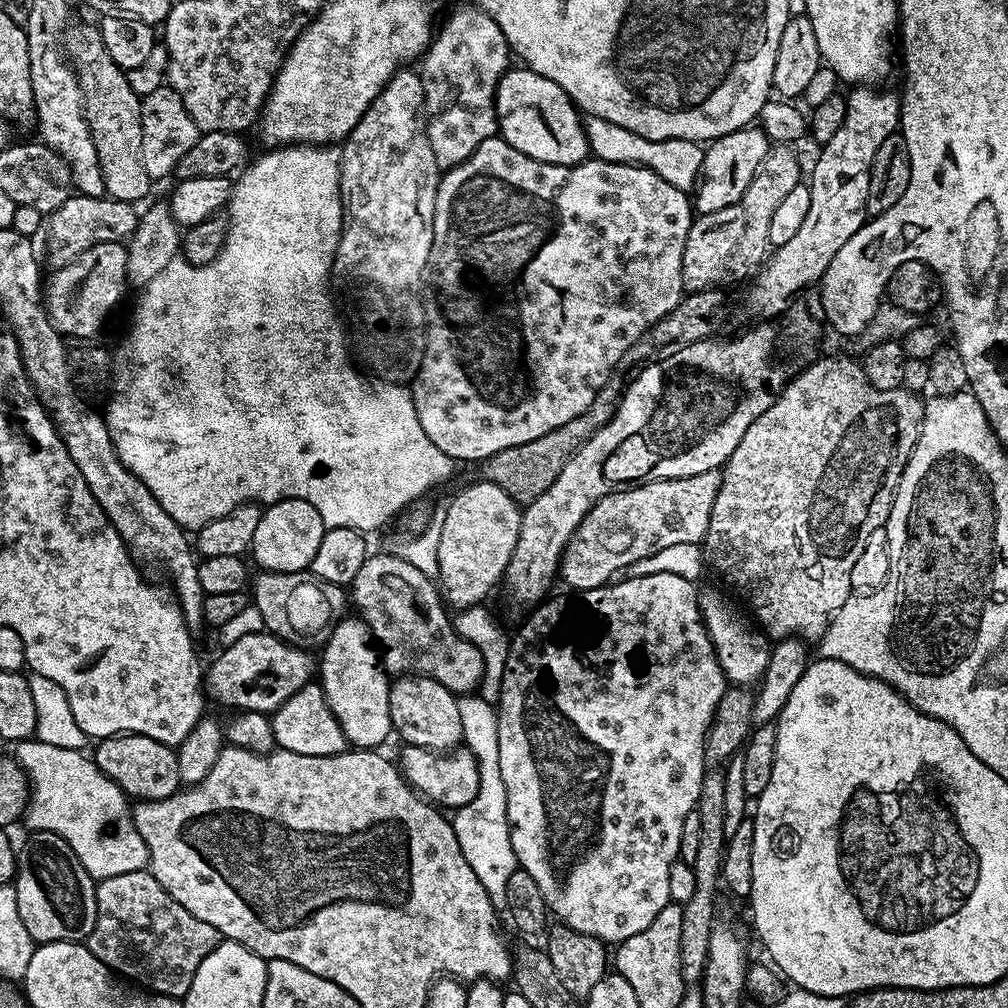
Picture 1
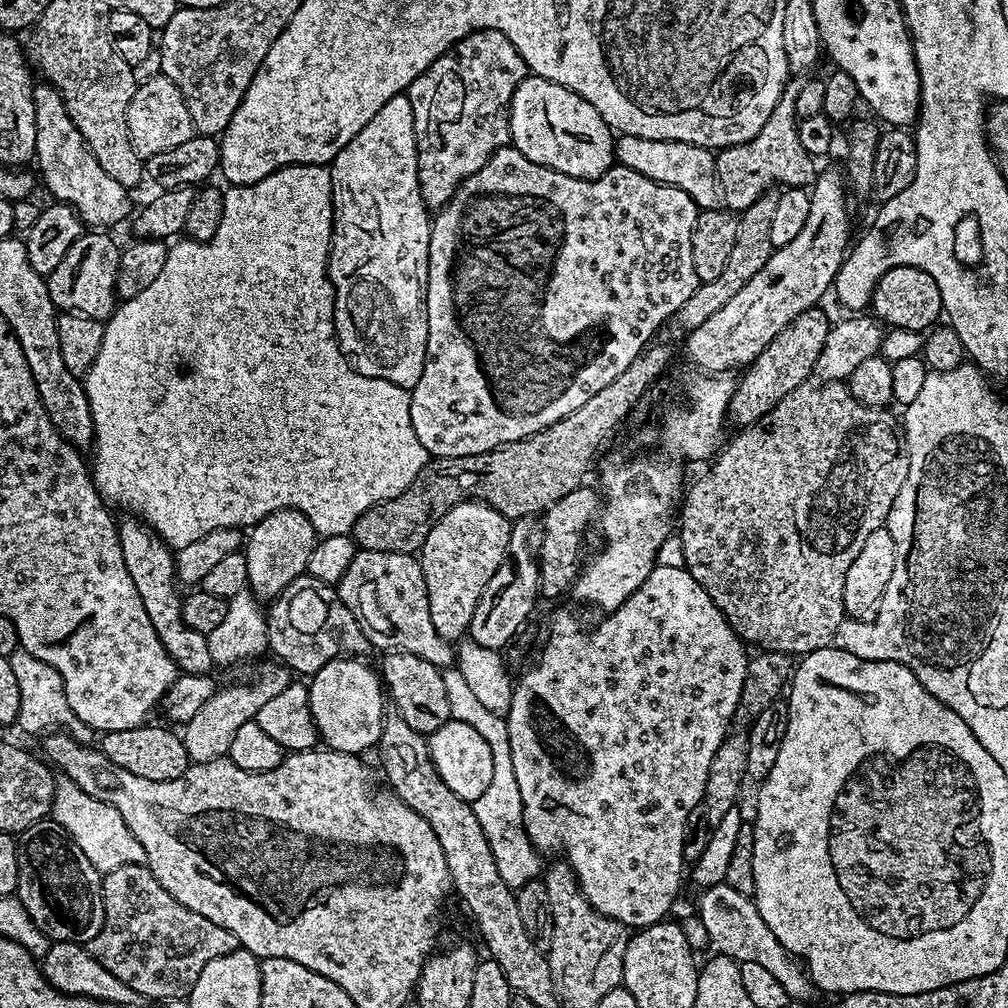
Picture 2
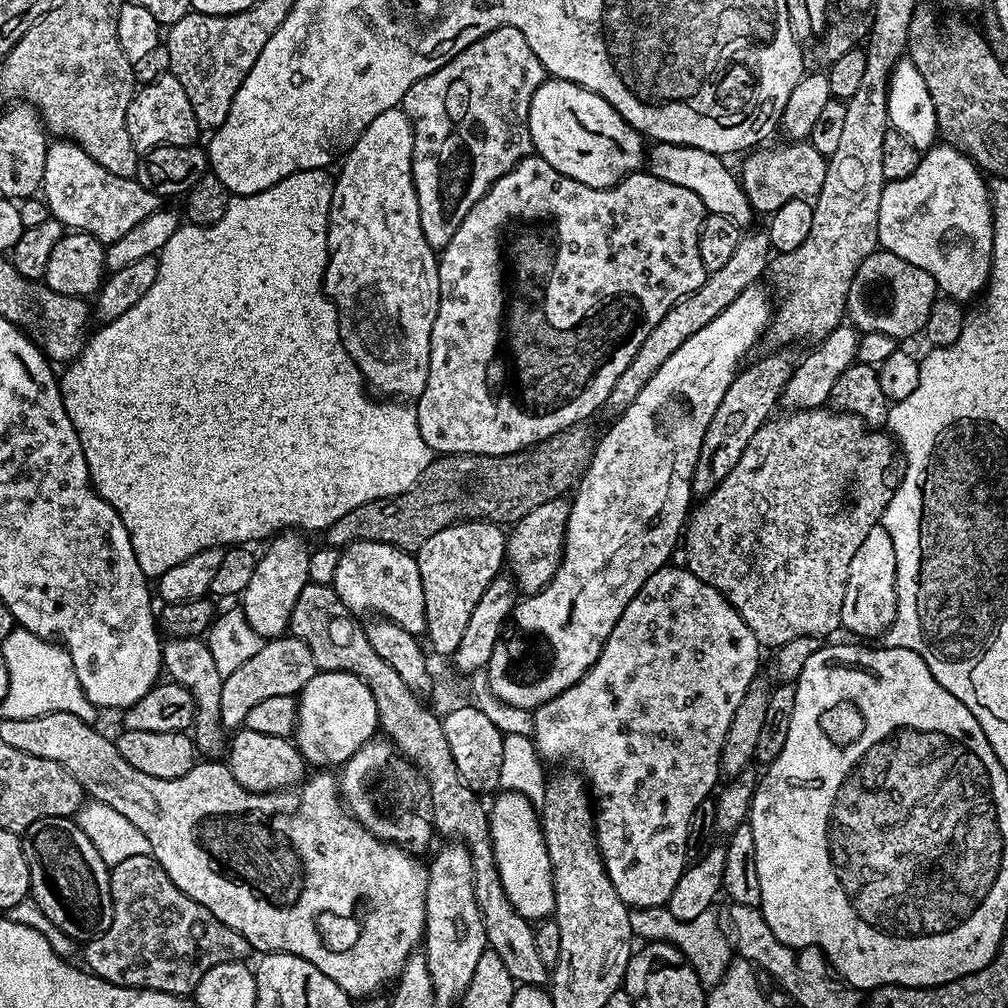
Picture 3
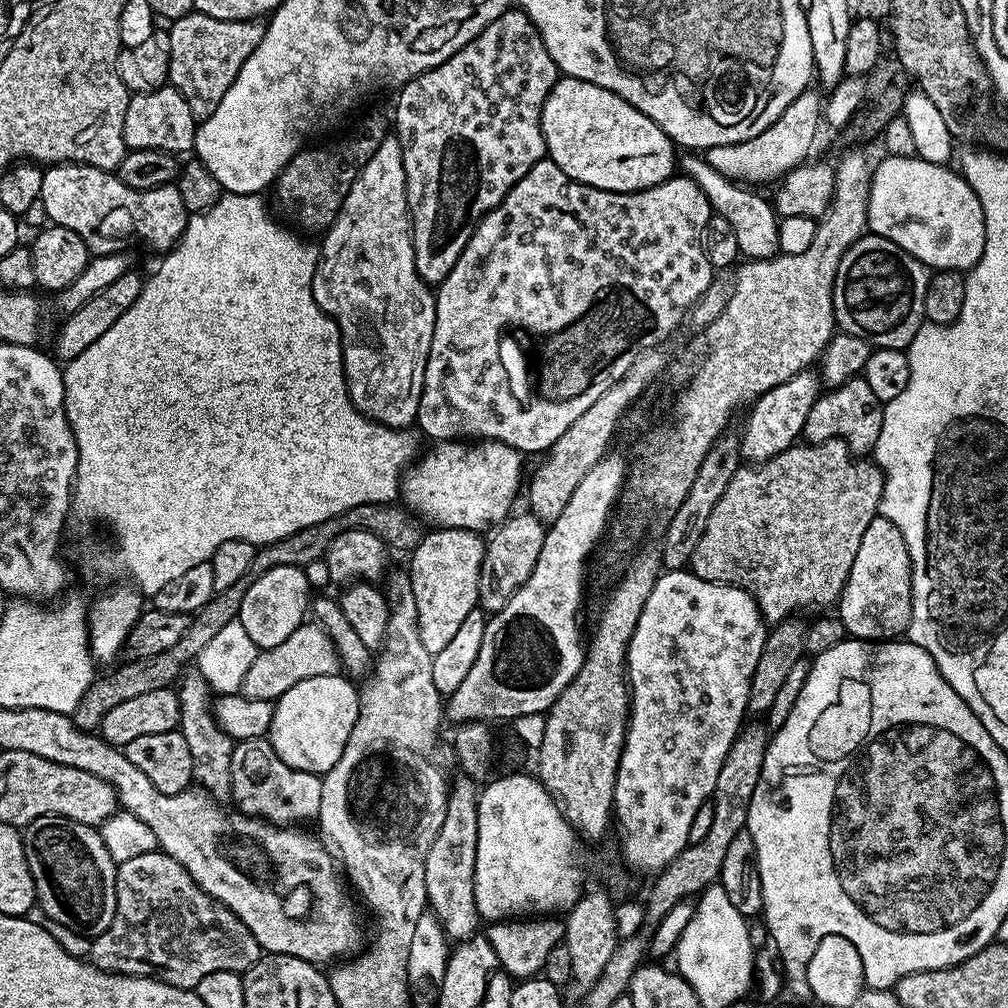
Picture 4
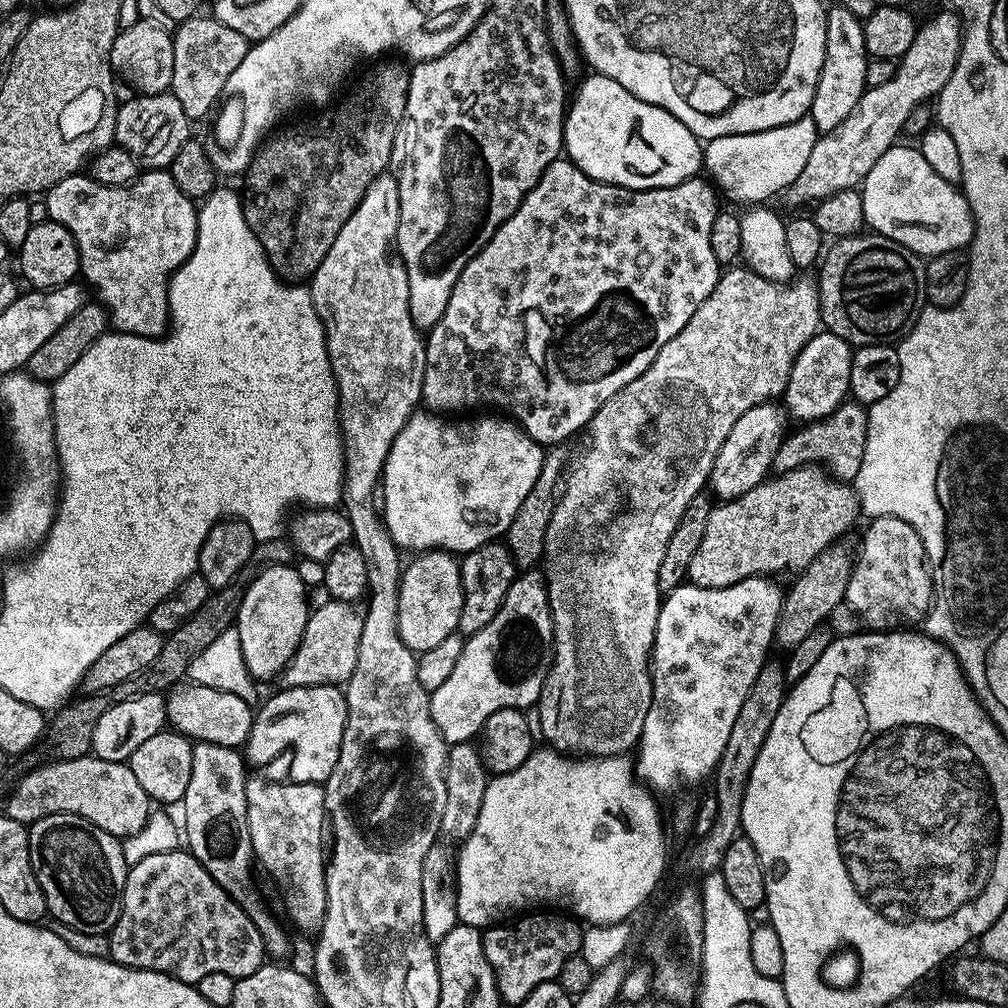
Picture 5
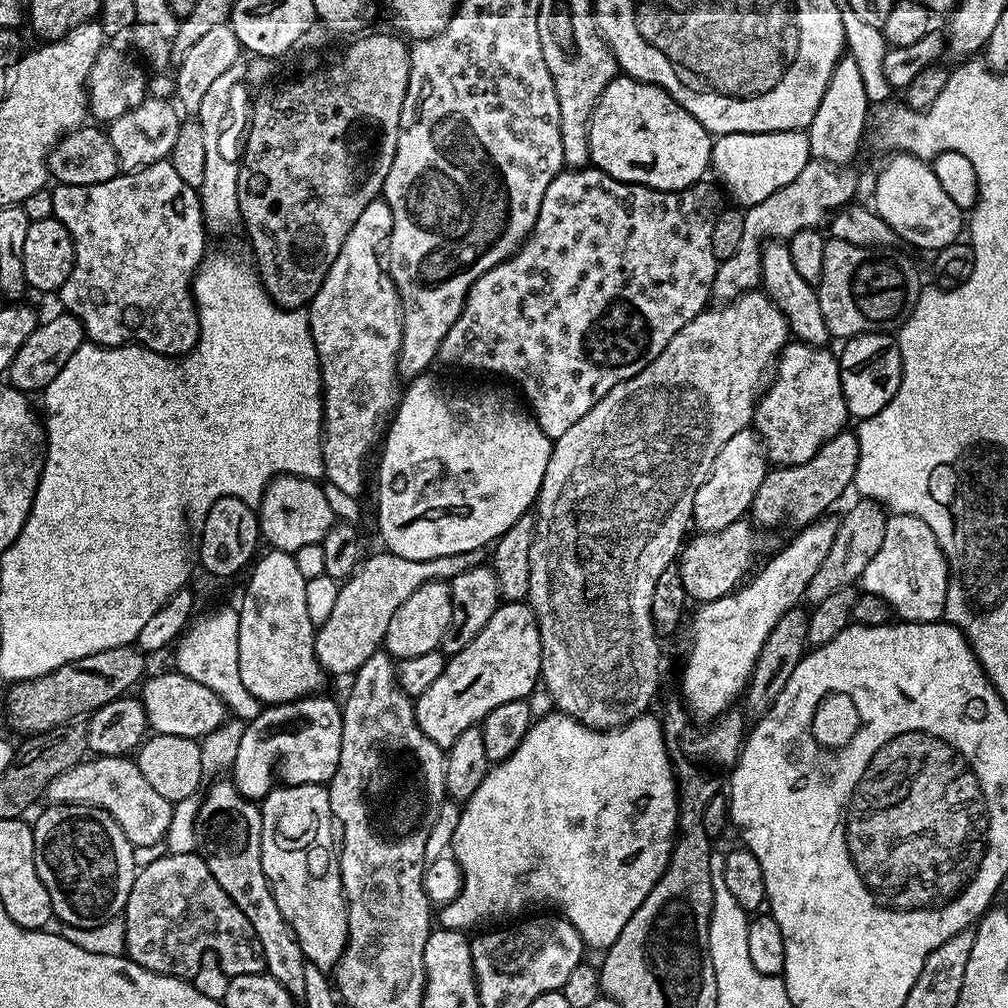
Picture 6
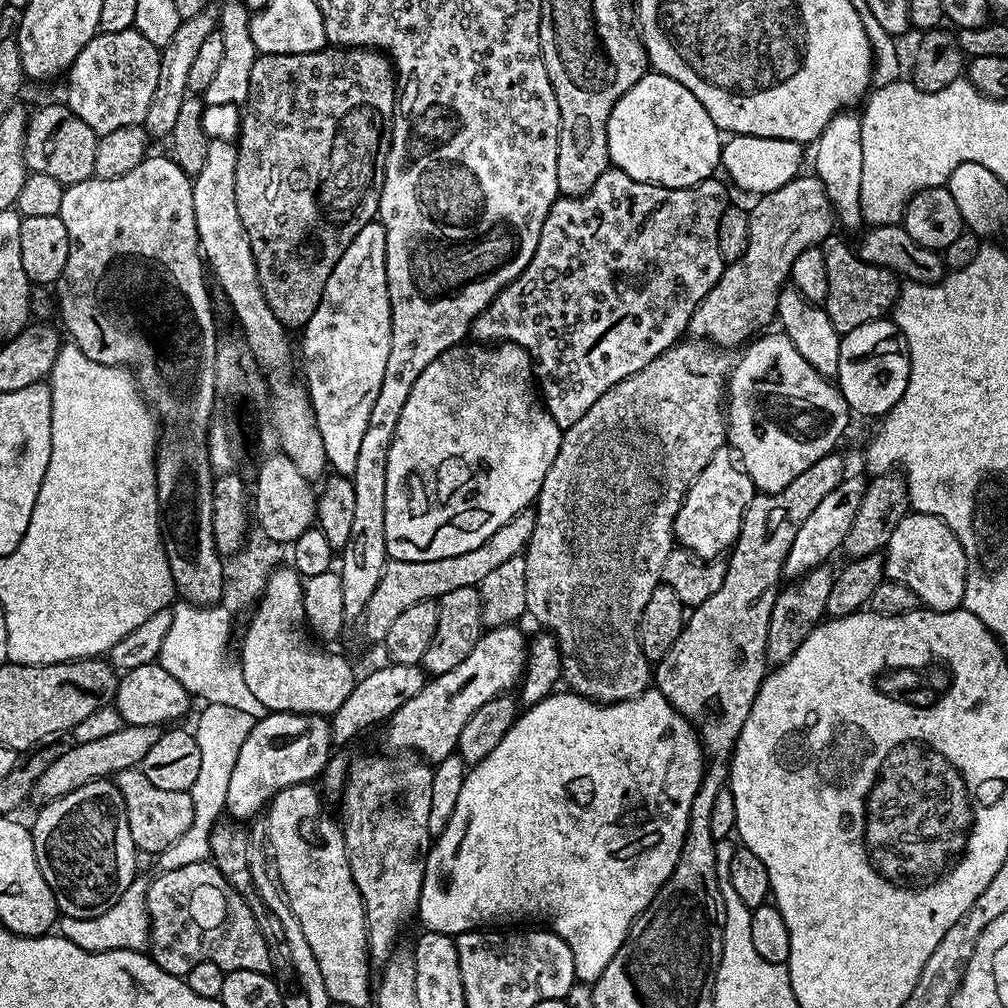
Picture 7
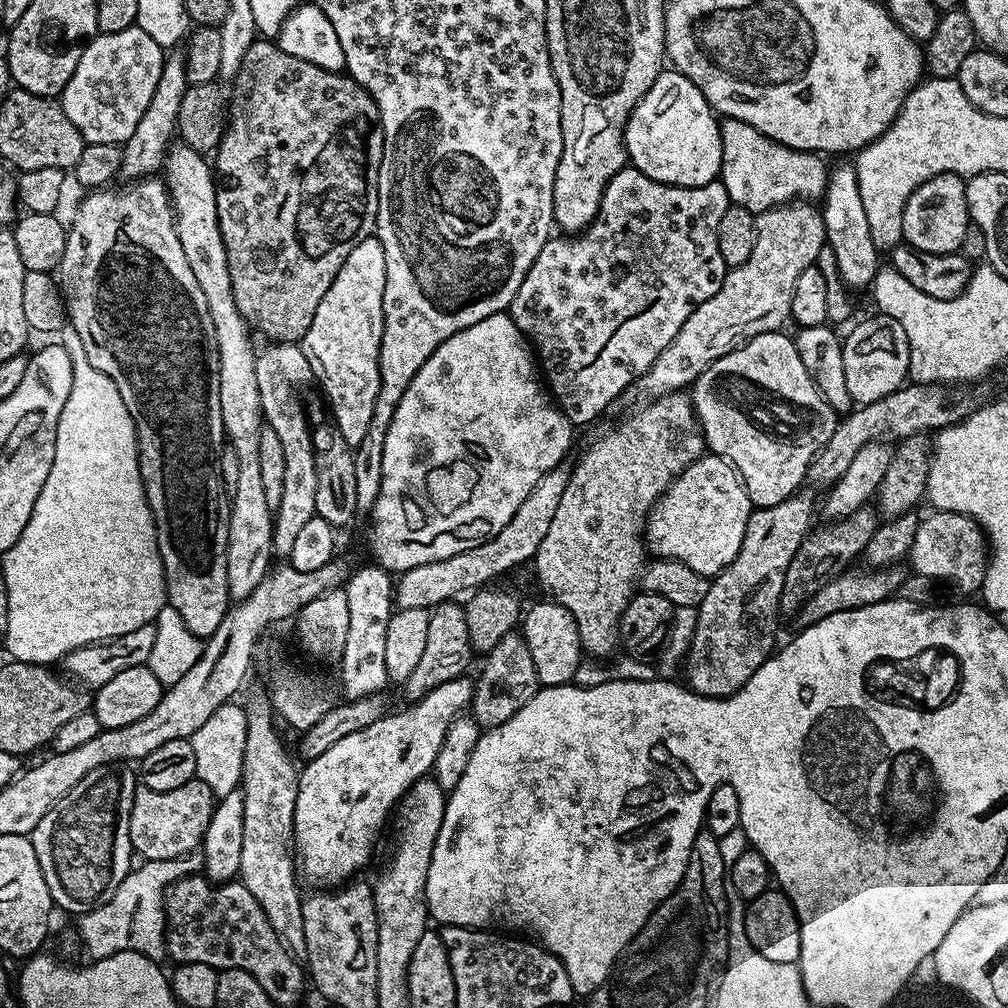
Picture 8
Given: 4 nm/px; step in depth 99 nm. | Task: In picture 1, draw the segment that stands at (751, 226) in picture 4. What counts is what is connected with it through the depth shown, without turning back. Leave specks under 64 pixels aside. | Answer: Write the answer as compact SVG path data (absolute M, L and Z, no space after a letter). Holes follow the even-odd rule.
M588 116L583 125L584 135L588 138L588 151L595 159L615 164L638 164L658 174L658 178L666 178L670 186L685 190L691 189L694 182L700 178L704 148L697 141L675 138L651 140L642 134L622 130L622 126L614 126L614 122L606 122L597 116Z

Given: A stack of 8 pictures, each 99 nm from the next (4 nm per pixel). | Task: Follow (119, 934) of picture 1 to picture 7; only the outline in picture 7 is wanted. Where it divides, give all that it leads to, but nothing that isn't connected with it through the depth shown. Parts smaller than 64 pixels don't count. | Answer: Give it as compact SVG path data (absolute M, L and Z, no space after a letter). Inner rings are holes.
M203 860L202 862L194 862L190 866L178 866L178 870L170 870L169 872L161 871L160 876L151 877L148 880L148 893L146 894L146 906L148 907L148 948L153 962L162 970L166 970L170 974L181 978L187 977L190 970L194 970L194 966L198 962L214 962L225 972L233 972L241 968L242 970L254 970L255 972L271 973L272 969L272 952L268 949L268 940L264 937L264 932L260 929L261 921L252 913L252 907L248 905L245 893L238 891L234 886L230 886L230 882L226 877L217 870L216 865Z

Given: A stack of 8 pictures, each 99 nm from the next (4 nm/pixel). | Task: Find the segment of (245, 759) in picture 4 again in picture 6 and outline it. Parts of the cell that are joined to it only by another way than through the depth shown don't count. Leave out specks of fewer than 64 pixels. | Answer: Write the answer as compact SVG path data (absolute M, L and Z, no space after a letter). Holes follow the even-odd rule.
M290 784L273 787L260 804L262 814L262 870L270 882L270 890L274 894L274 902L278 902L278 910L282 910L282 918L292 927L298 946L302 946L302 954L307 963L318 966L323 972L331 973L344 956L348 941L348 899L344 897L344 887L340 877L340 858L338 855L338 836L334 831L332 807L328 801L328 789L324 784Z

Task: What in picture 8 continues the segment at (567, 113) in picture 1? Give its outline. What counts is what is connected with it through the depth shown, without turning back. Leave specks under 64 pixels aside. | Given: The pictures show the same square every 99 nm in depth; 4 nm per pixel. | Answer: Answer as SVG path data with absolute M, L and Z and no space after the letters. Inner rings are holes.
M665 70L628 116L628 123L624 125L624 149L628 152L631 167L646 174L651 180L676 184L680 188L706 186L719 177L722 166L720 120L708 104L707 96L702 94L698 86L694 86L690 78L686 78L682 72Z

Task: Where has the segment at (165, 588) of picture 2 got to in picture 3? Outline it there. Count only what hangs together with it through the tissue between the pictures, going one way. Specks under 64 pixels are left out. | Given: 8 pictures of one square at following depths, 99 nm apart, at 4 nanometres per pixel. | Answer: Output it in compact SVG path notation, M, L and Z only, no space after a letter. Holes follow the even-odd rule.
M173 636L162 644L162 668L167 679L173 684L180 684L194 698L196 723L190 729L196 751L201 757L216 758L225 751L226 729L220 722L220 703L222 702L222 682L224 677L218 674L218 666L210 655L207 639L198 636Z

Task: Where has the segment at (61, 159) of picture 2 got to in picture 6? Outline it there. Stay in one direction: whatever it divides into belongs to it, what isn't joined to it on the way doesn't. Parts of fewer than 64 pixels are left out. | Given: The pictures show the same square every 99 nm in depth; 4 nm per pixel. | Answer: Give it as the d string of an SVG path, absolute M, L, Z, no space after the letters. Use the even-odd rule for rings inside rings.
M160 160L145 168L139 168L136 172L124 172L119 176L110 178L110 182L98 182L90 186L70 186L69 184L56 184L51 189L53 196L53 212L55 219L66 226L70 238L74 242L76 257L74 266L70 270L70 278L61 286L58 299L61 300L63 311L77 316L84 327L84 335L91 343L101 344L104 348L117 348L120 344L135 342L154 350L163 356L179 358L186 352L190 352L200 337L200 319L196 313L196 299L192 297L192 282L200 267L200 261L206 255L204 248L204 232L206 225L204 214L201 212L200 197L197 189L186 186L182 178L174 170L174 166L168 160Z

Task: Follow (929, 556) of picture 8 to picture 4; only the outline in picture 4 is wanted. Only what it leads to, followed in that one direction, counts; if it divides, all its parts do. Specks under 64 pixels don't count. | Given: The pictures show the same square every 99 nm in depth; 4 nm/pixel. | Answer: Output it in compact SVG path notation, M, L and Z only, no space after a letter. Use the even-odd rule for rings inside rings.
M878 514L862 534L854 566L840 592L838 615L845 633L858 640L887 642L907 633L912 617L912 563L902 530L884 516Z

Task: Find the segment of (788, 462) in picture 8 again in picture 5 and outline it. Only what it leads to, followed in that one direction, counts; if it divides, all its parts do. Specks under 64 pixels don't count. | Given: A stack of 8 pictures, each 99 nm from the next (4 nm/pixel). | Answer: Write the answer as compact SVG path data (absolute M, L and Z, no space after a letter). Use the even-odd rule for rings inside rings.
M821 330L817 332L798 354L794 366L790 370L788 385L784 388L783 407L787 415L796 422L821 420L826 418L839 404L845 403L851 386L851 362L853 345L833 332Z

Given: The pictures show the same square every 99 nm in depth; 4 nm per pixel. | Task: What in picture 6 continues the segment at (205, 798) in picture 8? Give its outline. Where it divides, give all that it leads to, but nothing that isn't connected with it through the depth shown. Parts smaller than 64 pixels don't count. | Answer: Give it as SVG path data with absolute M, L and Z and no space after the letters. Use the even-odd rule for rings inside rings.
M96 756L95 758L85 758L80 763L75 764L69 772L58 774L54 782L50 782L44 788L43 795L48 796L47 803L53 804L89 804L95 808L106 810L122 826L122 834L131 842L133 849L142 846L154 846L161 843L168 835L168 827L172 818L173 801L162 798L146 778L142 778L142 770L136 765L135 759L128 756Z

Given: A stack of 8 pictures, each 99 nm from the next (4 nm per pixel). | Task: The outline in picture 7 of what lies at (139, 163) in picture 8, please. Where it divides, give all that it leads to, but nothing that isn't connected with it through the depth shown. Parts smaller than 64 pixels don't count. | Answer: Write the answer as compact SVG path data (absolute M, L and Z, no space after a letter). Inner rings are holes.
M209 6L206 10L202 10L202 14L196 14L194 18L181 21L169 44L162 48L158 66L158 83L154 89L154 98L150 98L150 110L146 110L146 118L142 125L149 137L171 137L182 102L190 94L188 91L190 69L198 58L198 49L202 47L202 42L206 38L210 38L212 32L217 31L219 19L219 7Z

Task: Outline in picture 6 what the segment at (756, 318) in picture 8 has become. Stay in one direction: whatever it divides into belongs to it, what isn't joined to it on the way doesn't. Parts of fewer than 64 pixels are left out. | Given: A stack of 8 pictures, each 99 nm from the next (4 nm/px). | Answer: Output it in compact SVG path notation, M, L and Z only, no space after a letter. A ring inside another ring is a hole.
M809 159L806 166L802 166L802 174L798 174L798 178L794 178L794 182L790 182L782 190L774 190L774 194L770 194L770 198L751 205L744 212L744 225L742 226L742 242L738 246L738 250L730 258L719 261L716 269L716 277L712 283L712 295L717 301L727 302L736 299L741 292L750 292L761 287L760 282L760 253L762 245L765 242L775 238L777 241L784 242L791 238L794 234L798 234L807 228L819 229L820 223L827 221L832 213L838 208L843 208L846 204L853 203L856 192L856 172L855 167L835 164L826 160Z

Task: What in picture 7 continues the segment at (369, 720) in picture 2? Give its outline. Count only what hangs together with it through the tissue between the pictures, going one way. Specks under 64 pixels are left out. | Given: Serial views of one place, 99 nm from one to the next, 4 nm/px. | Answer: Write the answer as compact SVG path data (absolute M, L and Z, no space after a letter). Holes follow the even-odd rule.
M268 712L261 715L253 723L250 738L242 742L242 750L238 750L238 762L234 762L234 771L230 773L230 783L226 790L224 807L227 815L237 822L248 822L255 812L260 813L282 788L290 784L306 784L323 773L328 765L330 753L333 751L332 725L323 716L307 716L293 712Z

